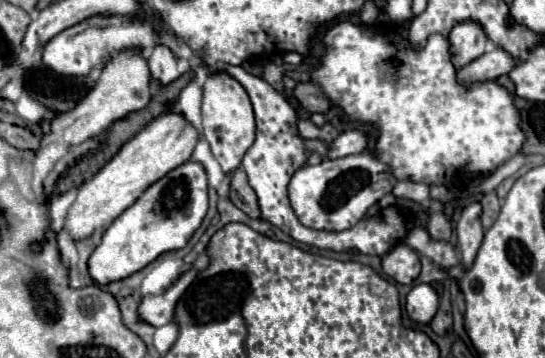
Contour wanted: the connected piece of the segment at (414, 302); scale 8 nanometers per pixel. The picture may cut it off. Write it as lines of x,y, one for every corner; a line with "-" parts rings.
417,284
407,294
405,310
409,320
419,324
429,324
437,312
437,294
429,284

